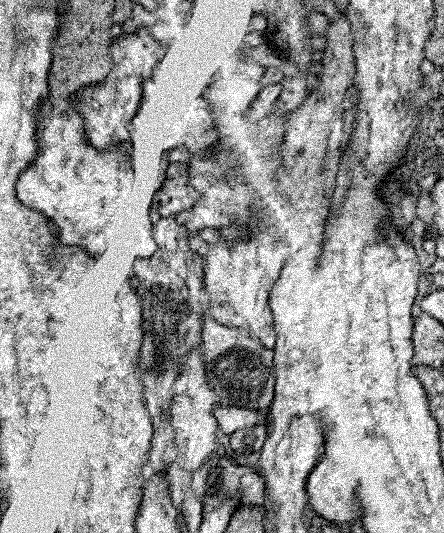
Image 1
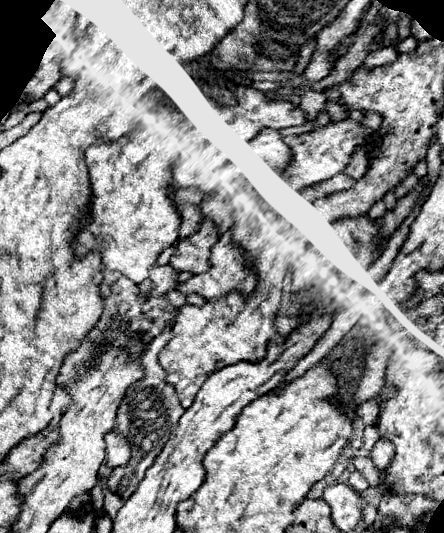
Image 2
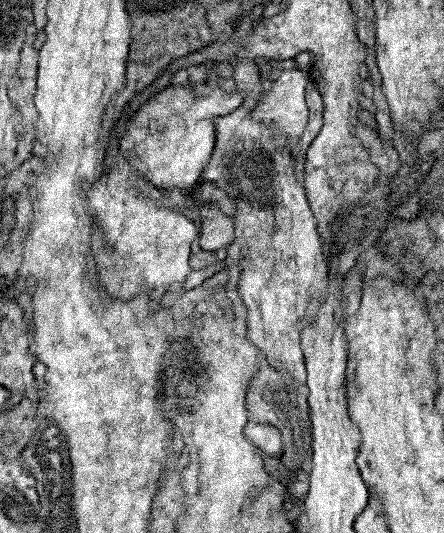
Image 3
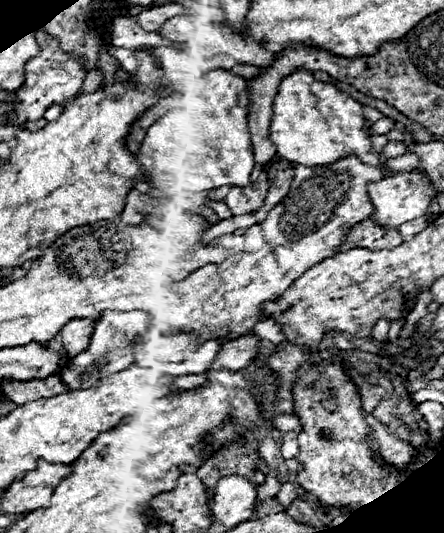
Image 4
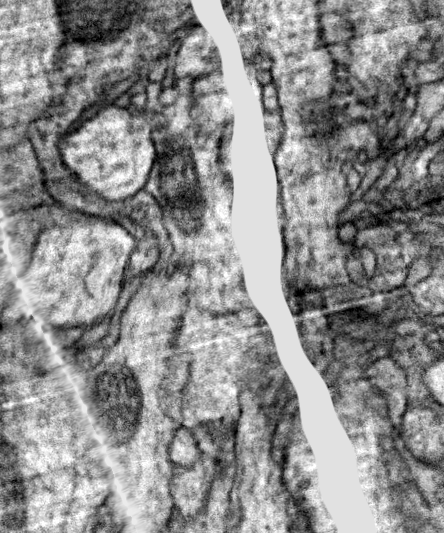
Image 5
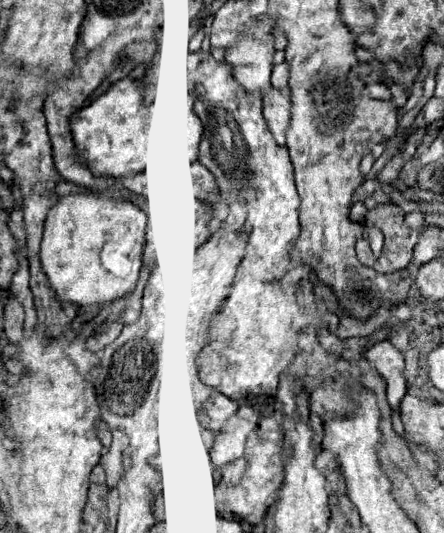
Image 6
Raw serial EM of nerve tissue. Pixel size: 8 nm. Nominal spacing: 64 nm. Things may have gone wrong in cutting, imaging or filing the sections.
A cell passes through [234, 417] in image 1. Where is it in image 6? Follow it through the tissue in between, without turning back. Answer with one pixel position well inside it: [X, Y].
[217, 410]

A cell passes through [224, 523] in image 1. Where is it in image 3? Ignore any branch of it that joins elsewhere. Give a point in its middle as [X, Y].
[266, 519]

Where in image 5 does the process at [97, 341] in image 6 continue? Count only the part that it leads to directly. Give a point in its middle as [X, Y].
[89, 356]

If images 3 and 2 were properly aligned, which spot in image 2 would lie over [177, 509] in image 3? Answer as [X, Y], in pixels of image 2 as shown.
[18, 467]

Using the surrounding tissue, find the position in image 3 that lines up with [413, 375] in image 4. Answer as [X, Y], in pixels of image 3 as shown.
[439, 155]

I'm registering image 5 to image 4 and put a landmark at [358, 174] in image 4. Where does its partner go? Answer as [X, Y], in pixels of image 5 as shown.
[174, 137]

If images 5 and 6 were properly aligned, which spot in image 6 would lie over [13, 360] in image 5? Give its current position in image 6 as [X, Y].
[24, 326]

